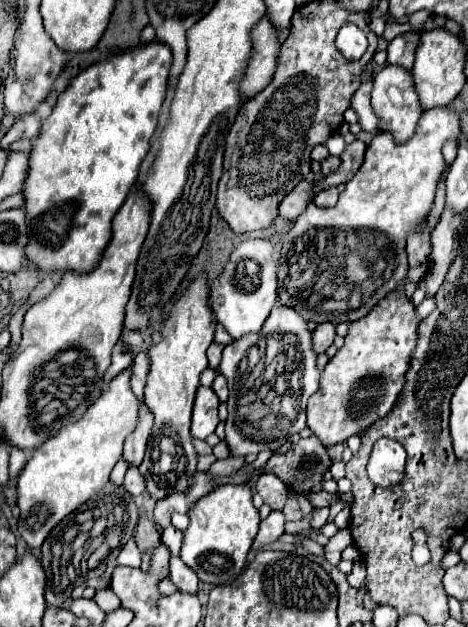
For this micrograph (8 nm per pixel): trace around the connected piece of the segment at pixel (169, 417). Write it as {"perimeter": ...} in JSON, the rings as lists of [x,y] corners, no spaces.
{"perimeter":[[[200,276],[188,290],[186,294],[174,304],[170,316],[164,320],[162,326],[162,342],[154,344],[148,352],[150,356],[150,376],[146,382],[144,390],[144,404],[150,408],[154,416],[154,428],[152,434],[174,434],[178,444],[186,452],[186,476],[180,478],[176,492],[188,492],[190,490],[190,478],[198,472],[198,454],[192,446],[192,436],[190,436],[190,414],[194,406],[194,396],[200,386],[200,374],[208,368],[208,358],[206,350],[212,344],[214,338],[214,322],[212,322],[212,312],[206,304],[208,300],[208,286],[206,286],[206,276]]]}

